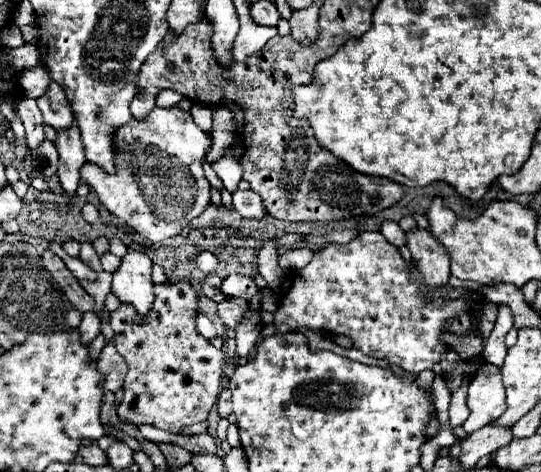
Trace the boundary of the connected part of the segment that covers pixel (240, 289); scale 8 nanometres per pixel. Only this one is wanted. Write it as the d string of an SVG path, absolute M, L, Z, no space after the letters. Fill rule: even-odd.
M231 273L223 281L221 291L225 291L225 295L229 295L229 297L243 297L243 299L251 301L257 295L257 285L255 285L253 277L239 275L239 273Z

